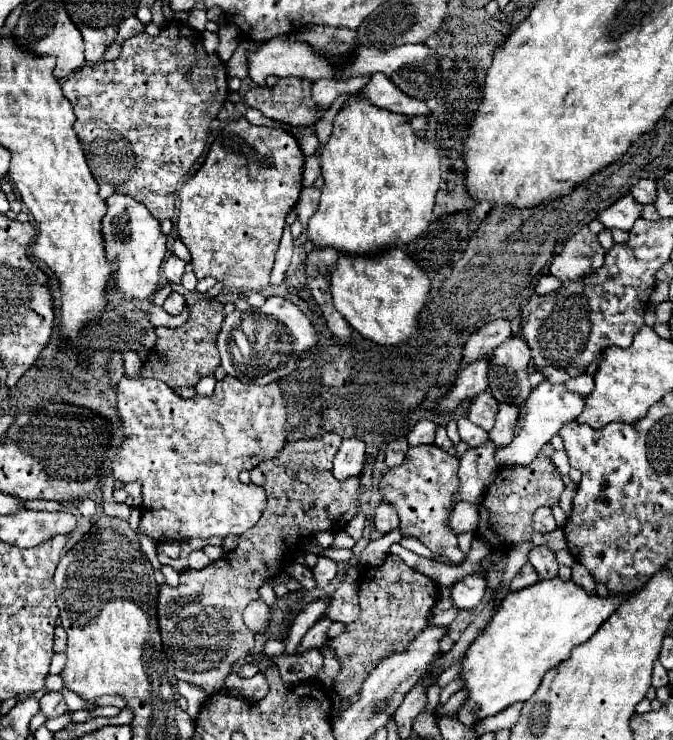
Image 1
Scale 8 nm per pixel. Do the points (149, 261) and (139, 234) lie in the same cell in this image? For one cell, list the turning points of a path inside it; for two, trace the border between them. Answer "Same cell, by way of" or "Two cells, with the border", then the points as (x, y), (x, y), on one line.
Same cell, by way of (140, 248)

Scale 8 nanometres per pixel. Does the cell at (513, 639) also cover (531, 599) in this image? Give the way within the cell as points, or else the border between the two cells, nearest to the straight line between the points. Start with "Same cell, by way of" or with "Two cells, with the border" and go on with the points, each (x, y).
Same cell, by way of (512, 629)

